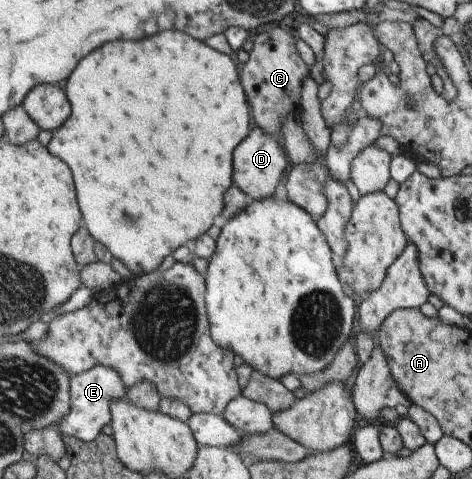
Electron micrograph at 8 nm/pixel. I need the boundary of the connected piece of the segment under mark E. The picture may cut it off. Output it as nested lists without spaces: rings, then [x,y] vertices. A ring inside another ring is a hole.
[[[97,365],[87,372],[72,375],[71,412],[56,424],[55,428],[63,434],[71,434],[85,442],[93,442],[102,434],[101,430],[112,422],[111,406],[115,404],[115,400],[125,398],[127,391],[119,372],[107,366]]]

